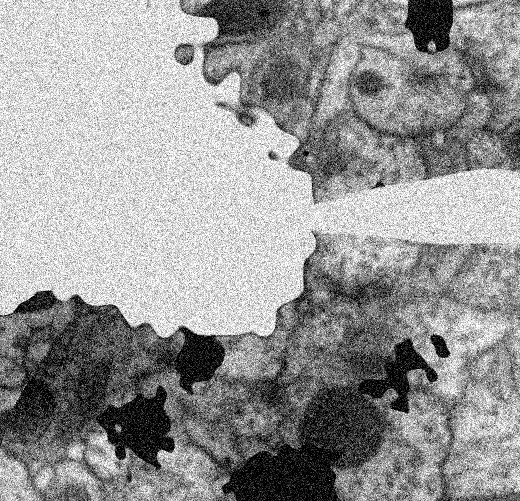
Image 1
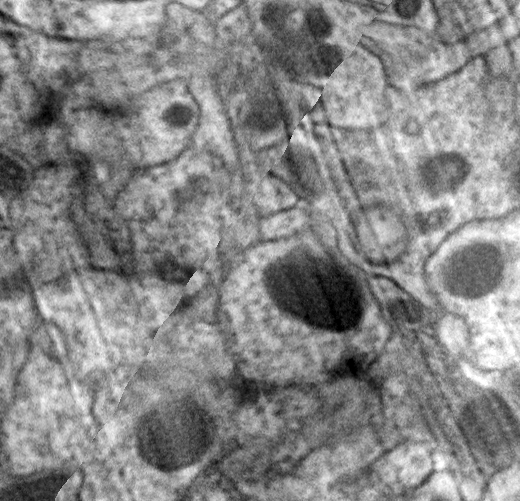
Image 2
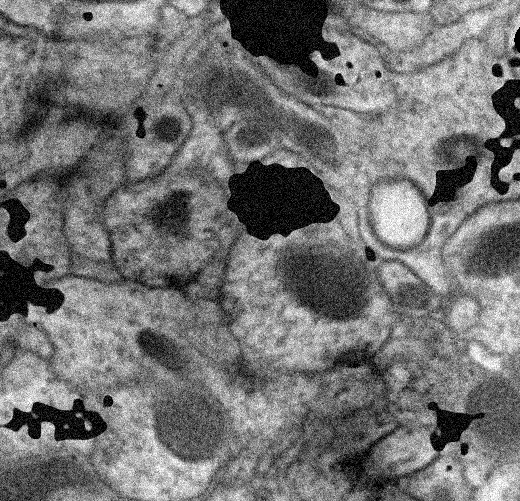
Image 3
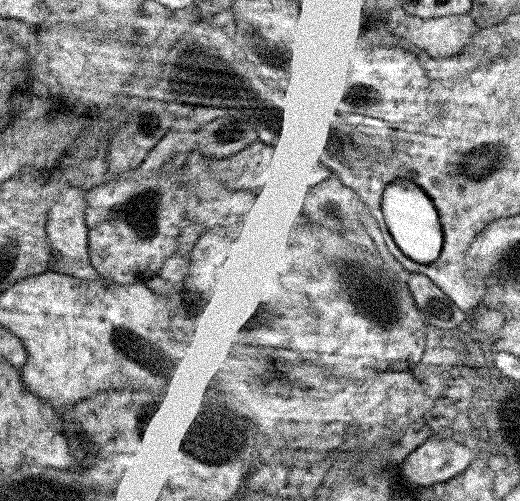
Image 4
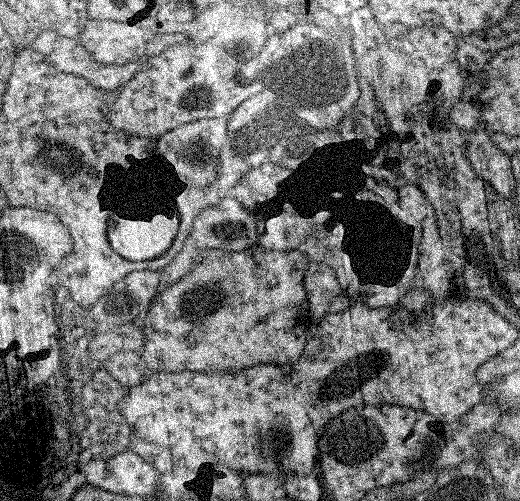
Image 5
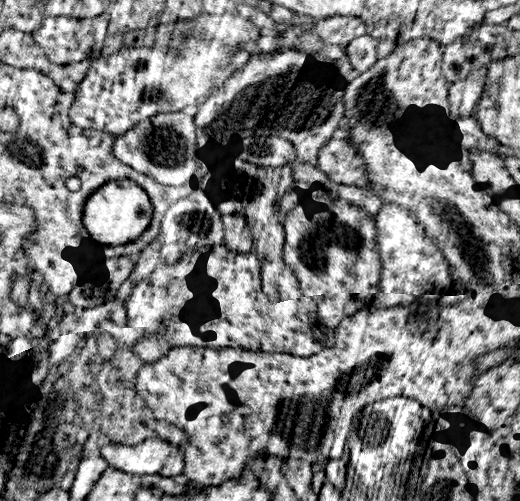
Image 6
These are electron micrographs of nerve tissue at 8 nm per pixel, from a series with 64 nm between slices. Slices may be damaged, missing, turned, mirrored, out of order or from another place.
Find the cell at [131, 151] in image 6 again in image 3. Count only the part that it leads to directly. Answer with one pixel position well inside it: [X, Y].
[348, 123]

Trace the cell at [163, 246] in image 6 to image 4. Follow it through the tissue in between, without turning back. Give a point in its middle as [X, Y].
[335, 204]

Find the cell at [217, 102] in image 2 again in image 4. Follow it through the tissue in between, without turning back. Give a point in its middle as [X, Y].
[175, 155]

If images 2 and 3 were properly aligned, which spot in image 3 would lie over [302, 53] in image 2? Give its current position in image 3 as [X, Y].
[289, 73]

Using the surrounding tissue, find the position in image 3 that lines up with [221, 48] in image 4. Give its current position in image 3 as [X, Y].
[232, 52]

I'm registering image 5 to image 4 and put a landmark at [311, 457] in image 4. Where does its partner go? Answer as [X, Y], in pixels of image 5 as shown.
[250, 459]

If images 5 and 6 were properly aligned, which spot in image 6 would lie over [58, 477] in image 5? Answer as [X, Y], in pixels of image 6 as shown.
[77, 458]

